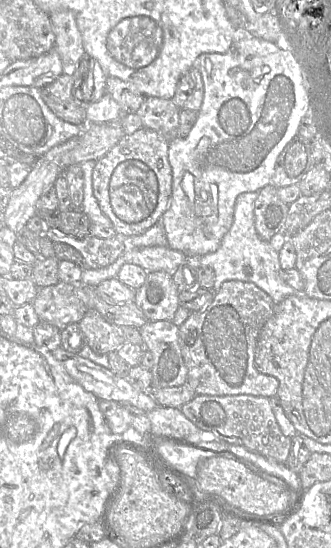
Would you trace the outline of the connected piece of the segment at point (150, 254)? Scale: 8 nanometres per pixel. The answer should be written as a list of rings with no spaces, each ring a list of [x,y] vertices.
[[[150,246],[144,248],[127,248],[129,263],[143,268],[147,273],[164,271],[173,276],[173,273],[186,263],[187,257],[170,249],[168,246]]]

